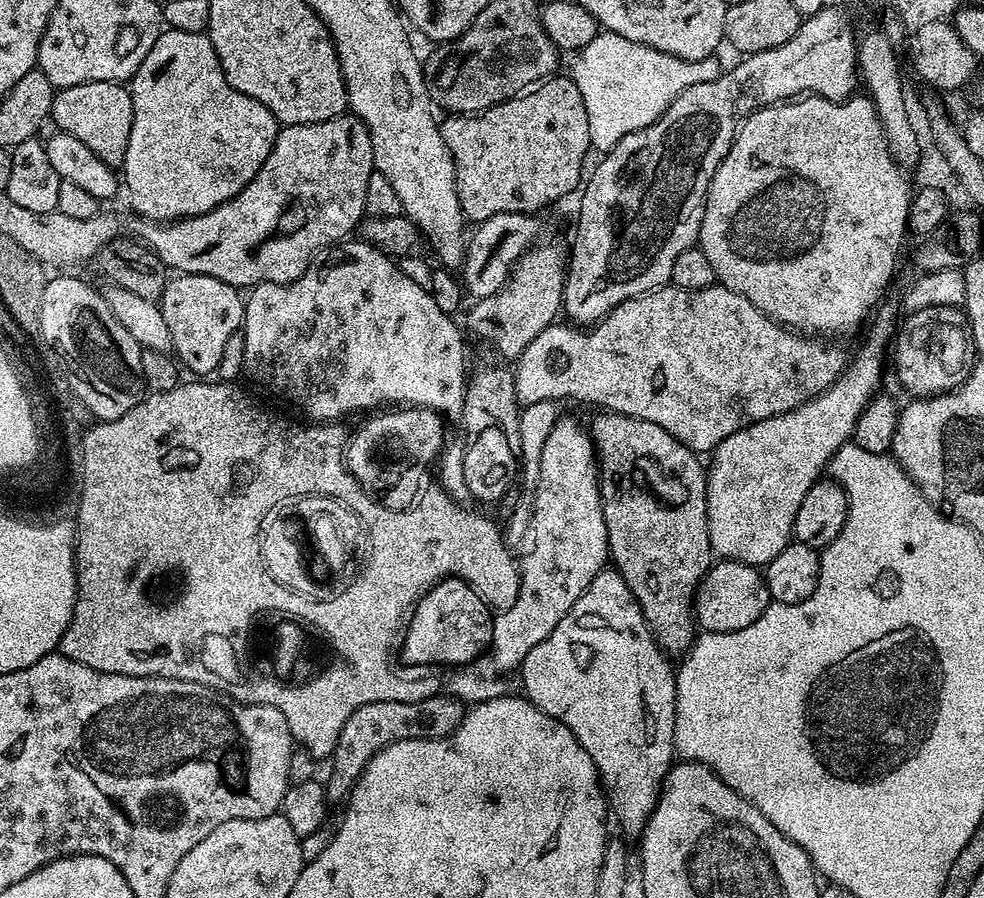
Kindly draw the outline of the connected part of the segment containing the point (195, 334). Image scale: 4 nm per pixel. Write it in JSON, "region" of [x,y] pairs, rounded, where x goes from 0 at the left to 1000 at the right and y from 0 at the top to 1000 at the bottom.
{"region":[[[179,305],[167,317],[161,337],[173,367],[175,392],[188,411],[199,418],[196,420],[211,421],[218,415],[234,372],[245,369],[248,335],[245,322],[209,305]]]}

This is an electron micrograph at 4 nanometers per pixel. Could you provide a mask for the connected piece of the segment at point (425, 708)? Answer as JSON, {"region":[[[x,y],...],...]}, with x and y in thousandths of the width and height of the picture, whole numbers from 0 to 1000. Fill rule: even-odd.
{"region":[[[450,773],[433,777],[428,784],[376,782],[372,786],[364,786],[364,791],[360,791],[360,795],[352,800],[352,808],[348,808],[348,817],[343,817],[343,826],[335,843],[337,861],[331,867],[334,892],[349,892],[370,861],[376,844],[392,831],[410,824],[444,824],[455,820],[467,807],[473,792],[472,784]]]}

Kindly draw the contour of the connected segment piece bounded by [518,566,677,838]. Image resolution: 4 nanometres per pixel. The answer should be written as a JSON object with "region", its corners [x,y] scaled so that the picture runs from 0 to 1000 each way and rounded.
{"region":[[[618,630],[615,631],[614,636],[606,640],[604,648],[600,648],[600,653],[596,653],[591,666],[587,666],[587,670],[583,670],[583,675],[575,684],[575,688],[571,688],[571,693],[567,693],[567,697],[563,697],[563,702],[559,702],[557,708],[550,710],[547,719],[543,719],[543,724],[539,724],[539,728],[535,728],[535,733],[528,738],[526,745],[528,757],[533,761],[530,771],[535,778],[543,786],[547,786],[547,791],[559,795],[567,804],[571,804],[576,808],[583,817],[583,822],[587,822],[591,835],[596,835],[596,840],[600,840],[606,859],[610,862],[610,875],[614,880],[614,889],[618,892],[621,908],[624,913],[626,909],[631,924],[635,927],[635,929],[633,928],[635,932],[642,931],[642,933],[646,933],[653,927],[654,920],[671,888],[671,876],[679,864],[679,856],[685,850],[683,823],[685,822],[685,800],[687,798],[688,749],[685,747],[685,739],[683,744],[682,737],[678,734],[682,735],[675,723],[667,716],[667,712],[663,709],[657,688],[640,657],[640,653],[636,653],[632,639],[626,636],[625,631]]]}

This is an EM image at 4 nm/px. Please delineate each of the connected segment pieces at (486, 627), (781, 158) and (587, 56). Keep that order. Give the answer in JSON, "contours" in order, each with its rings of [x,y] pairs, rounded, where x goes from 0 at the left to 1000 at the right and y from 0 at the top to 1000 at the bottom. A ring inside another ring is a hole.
{"contours":[[[[463,643],[447,646],[431,660],[416,685],[404,731],[419,742],[455,739],[457,744],[478,742],[491,725],[499,720],[501,680],[495,669],[474,647]]],[[[821,105],[804,114],[771,120],[768,125],[760,126],[759,131],[749,141],[742,167],[724,196],[720,218],[715,222],[709,275],[713,283],[717,283],[722,296],[726,296],[729,313],[735,320],[754,327],[754,332],[766,336],[766,341],[770,341],[770,345],[778,349],[784,356],[790,356],[798,365],[804,365],[813,372],[854,376],[850,374],[868,369],[878,355],[883,355],[882,343],[889,344],[895,337],[894,329],[911,303],[911,288],[919,272],[919,261],[924,257],[923,234],[929,217],[928,210],[923,210],[923,200],[919,196],[922,196],[920,188],[908,176],[902,156],[898,153],[896,136],[890,130],[890,120],[881,106],[867,105],[860,111],[840,111]]],[[[614,33],[589,58],[584,59],[579,87],[596,114],[596,131],[600,131],[600,158],[607,170],[619,169],[636,149],[664,138],[701,96],[730,87],[734,72],[727,61],[712,67],[694,67],[655,49],[640,47],[628,38]]]]}

